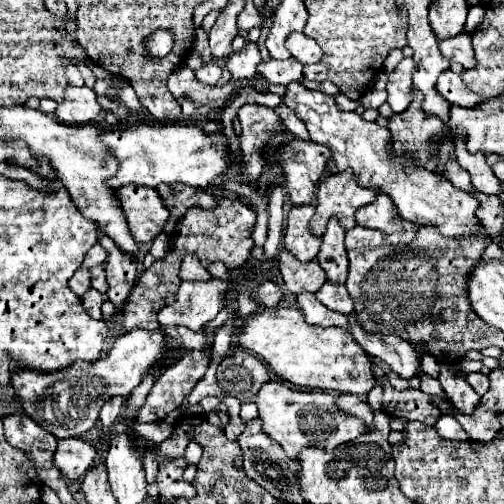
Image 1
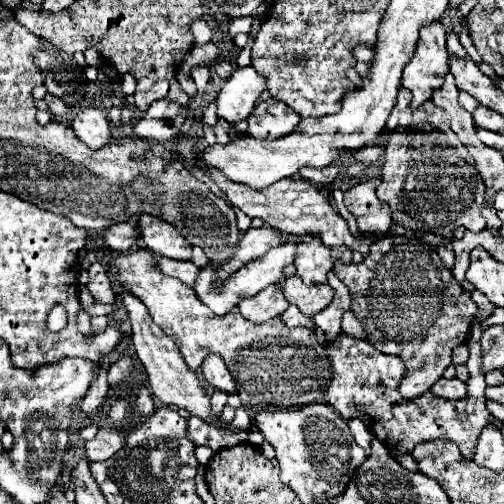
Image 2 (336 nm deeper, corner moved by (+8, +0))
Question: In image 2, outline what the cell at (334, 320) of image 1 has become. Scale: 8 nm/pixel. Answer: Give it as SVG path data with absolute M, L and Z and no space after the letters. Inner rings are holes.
M338 334L334 342L324 342L322 346L332 362L332 382L326 392L326 402L332 404L336 412L346 420L360 418L368 426L368 430L374 432L374 436L390 448L392 454L396 454L396 450L412 452L416 444L446 438L460 448L464 458L472 458L482 426L488 422L502 426L502 422L486 410L486 382L481 371L482 350L478 342L468 346L469 359L466 366L470 373L467 381L469 394L462 400L436 398L432 396L432 392L420 394L420 398L414 400L404 400L396 390L398 382L404 376L402 360L398 356L388 356L374 350L366 340Z

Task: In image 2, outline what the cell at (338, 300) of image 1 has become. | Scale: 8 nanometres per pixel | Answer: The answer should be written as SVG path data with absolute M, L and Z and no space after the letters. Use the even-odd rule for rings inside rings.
M346 310L344 316L342 316L342 332L352 334L354 338L364 338L366 336L362 324L356 320L356 316L352 314L352 310Z

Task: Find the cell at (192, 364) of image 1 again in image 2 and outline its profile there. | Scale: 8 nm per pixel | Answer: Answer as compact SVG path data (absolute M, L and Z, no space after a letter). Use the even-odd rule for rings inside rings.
M268 286L260 294L240 300L240 310L244 310L246 316L252 316L252 322L264 322L280 316L288 306L290 304L286 302L280 286Z

